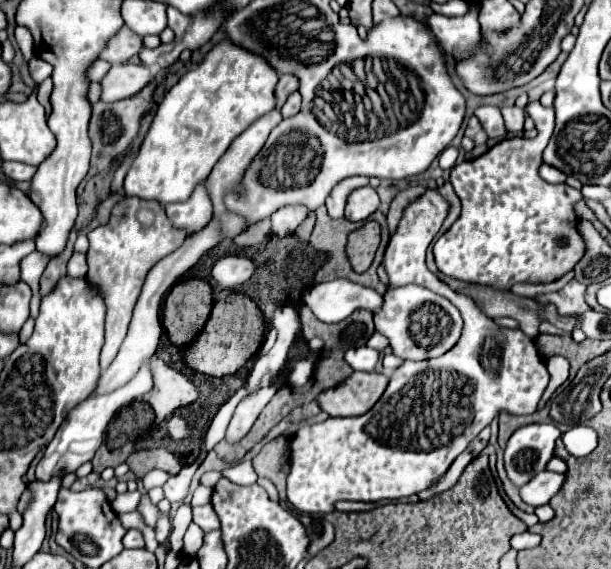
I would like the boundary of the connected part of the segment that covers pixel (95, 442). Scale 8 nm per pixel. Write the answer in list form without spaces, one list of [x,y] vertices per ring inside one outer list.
[[[145,363],[139,371],[137,377],[133,377],[127,385],[107,393],[107,395],[101,395],[101,397],[89,397],[85,399],[83,403],[79,403],[65,419],[65,423],[61,423],[61,427],[57,429],[53,441],[45,447],[45,453],[43,453],[43,459],[37,463],[35,467],[35,479],[37,481],[49,481],[53,477],[65,477],[67,473],[73,473],[77,471],[83,463],[91,461],[95,451],[99,449],[99,445],[103,443],[103,437],[105,437],[105,429],[109,425],[109,421],[115,417],[115,413],[129,405],[131,401],[135,399],[141,399],[145,395],[145,391],[151,391],[151,371],[149,371],[149,365]]]

